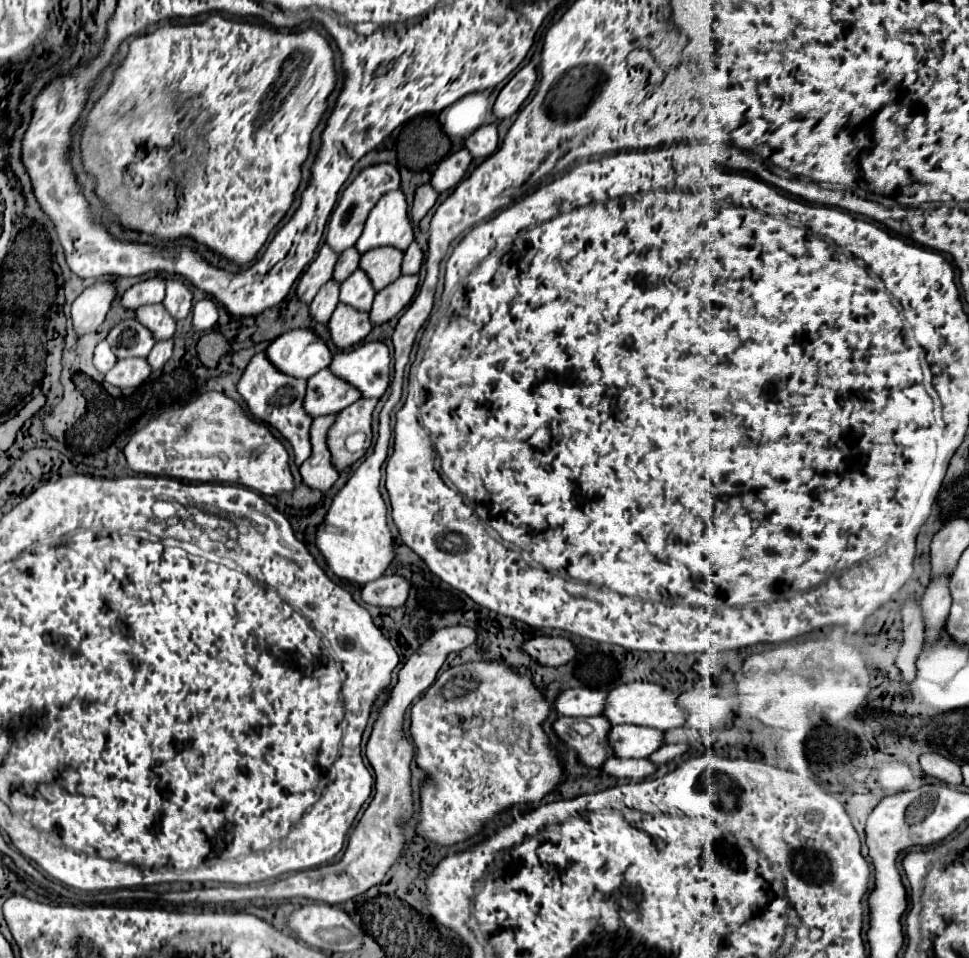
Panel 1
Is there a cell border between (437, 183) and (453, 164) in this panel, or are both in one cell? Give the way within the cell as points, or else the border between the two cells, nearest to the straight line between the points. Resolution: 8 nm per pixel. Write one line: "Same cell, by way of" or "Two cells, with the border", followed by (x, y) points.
Same cell, by way of (442, 173)

